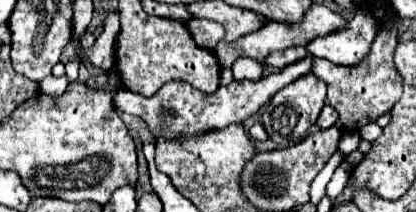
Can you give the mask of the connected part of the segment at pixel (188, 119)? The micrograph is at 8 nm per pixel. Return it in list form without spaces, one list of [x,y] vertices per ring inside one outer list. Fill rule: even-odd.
[[[306,55],[306,59],[300,59],[298,63],[290,63],[290,67],[284,67],[278,73],[268,73],[258,81],[232,81],[230,85],[220,87],[216,93],[206,95],[188,83],[182,81],[172,81],[160,87],[152,97],[144,97],[126,89],[118,89],[114,97],[114,105],[122,113],[138,115],[142,117],[154,137],[178,137],[186,133],[200,133],[200,131],[212,131],[212,129],[222,129],[230,123],[240,123],[246,121],[250,115],[254,115],[264,103],[268,103],[280,89],[296,81],[298,77],[304,77],[312,71],[312,57]]]

